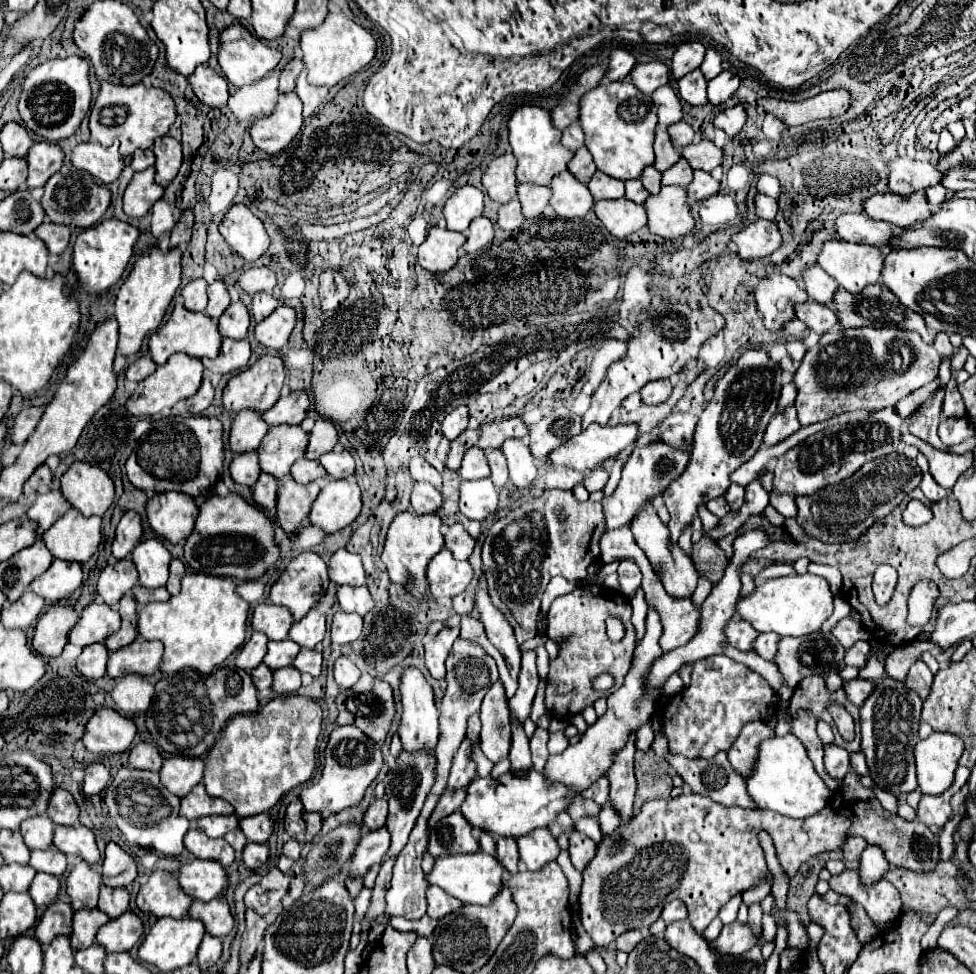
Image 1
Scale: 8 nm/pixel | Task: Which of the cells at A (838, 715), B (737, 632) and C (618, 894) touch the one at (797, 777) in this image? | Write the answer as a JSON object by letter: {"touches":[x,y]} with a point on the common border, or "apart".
{"A":"apart","B":"apart","C":{"touches":[789,816]}}

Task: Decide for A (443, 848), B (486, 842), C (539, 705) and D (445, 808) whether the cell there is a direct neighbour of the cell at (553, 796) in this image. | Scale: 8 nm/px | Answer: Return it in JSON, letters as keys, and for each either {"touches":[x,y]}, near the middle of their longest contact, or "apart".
{"A":{"touches":[467,819]},"B":{"touches":[486,831]},"C":"apart","D":{"touches":[464,799]}}

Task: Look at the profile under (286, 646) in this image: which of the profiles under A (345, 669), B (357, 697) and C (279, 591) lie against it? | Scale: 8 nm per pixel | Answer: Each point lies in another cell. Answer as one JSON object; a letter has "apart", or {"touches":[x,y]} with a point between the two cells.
{"A":"apart","B":"apart","C":"apart"}

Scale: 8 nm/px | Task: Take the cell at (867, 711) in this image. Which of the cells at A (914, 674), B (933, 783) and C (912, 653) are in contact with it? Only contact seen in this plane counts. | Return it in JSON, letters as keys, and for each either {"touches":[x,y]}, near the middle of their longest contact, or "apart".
{"A":{"touches":[913,690]},"B":{"touches":[914,763]},"C":{"touches":[894,678]}}

